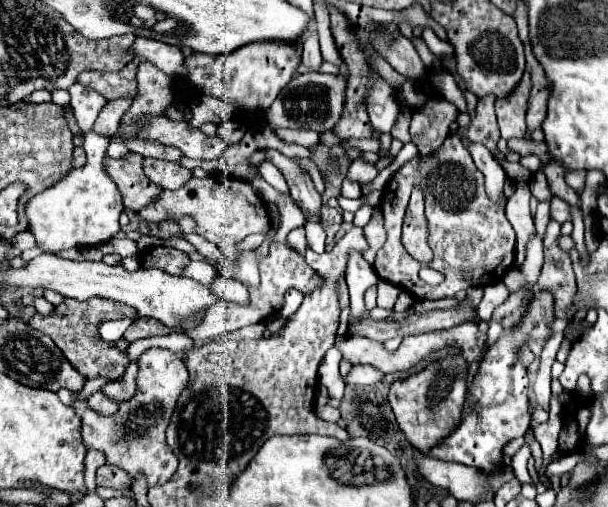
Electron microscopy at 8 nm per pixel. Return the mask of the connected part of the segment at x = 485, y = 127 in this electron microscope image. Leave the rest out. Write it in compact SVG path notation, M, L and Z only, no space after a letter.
M485 96L477 104L477 116L471 118L471 126L467 130L459 130L461 136L467 136L471 142L485 144L491 152L497 150L499 140L499 126L493 110L495 96Z

